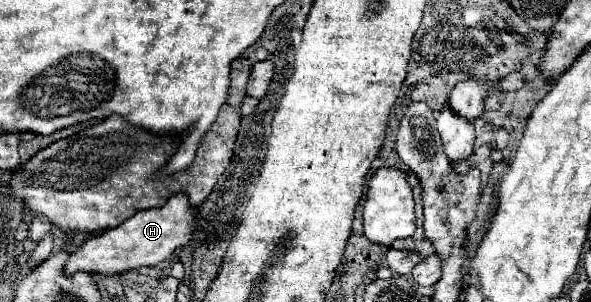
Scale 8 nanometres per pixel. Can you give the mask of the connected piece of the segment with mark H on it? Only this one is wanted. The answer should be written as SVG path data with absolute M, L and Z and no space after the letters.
M175 194L161 208L141 210L129 220L125 220L121 226L105 230L99 236L93 236L83 244L79 244L71 252L63 272L65 276L73 276L75 272L113 276L141 266L155 266L167 260L175 248L181 248L191 240L193 226L195 226L195 210L189 206L185 194Z

